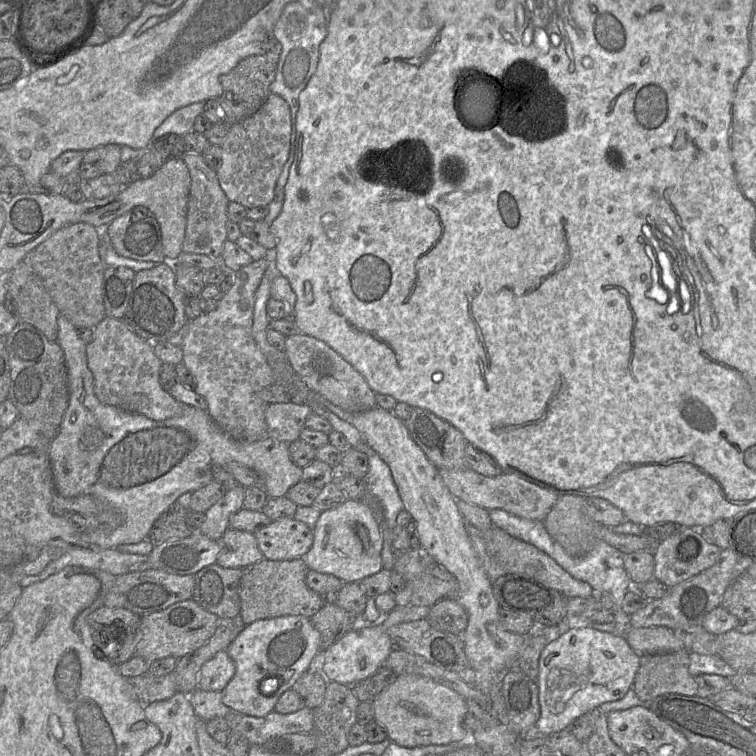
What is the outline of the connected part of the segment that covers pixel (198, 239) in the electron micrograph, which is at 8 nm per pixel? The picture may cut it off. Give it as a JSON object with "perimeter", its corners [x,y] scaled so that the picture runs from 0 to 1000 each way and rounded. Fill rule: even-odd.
{"perimeter":[[[262,202],[239,206],[250,225],[253,245],[247,270],[247,296],[241,329],[246,335],[291,341],[295,323],[300,317],[300,275],[303,265],[291,246],[287,229],[279,224]]]}

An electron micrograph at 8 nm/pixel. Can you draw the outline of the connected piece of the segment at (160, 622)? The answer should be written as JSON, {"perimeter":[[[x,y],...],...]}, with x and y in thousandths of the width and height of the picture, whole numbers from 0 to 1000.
{"perimeter":[[[254,792],[238,795],[217,807],[187,815],[179,866],[196,876],[229,868],[239,870],[267,856],[284,837],[290,816]]]}

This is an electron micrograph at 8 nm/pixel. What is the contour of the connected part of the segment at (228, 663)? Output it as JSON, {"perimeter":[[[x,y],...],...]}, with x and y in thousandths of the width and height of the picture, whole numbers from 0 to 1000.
{"perimeter":[[[299,860],[272,874],[262,893],[262,909],[271,914],[295,914],[311,892],[312,880]]]}

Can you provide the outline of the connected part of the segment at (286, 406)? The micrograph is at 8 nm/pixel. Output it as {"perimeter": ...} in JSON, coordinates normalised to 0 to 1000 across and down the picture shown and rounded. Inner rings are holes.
{"perimeter":[[[388,529],[378,533],[356,534],[351,542],[353,577],[384,587],[397,581],[403,557],[413,546],[409,537]]]}

